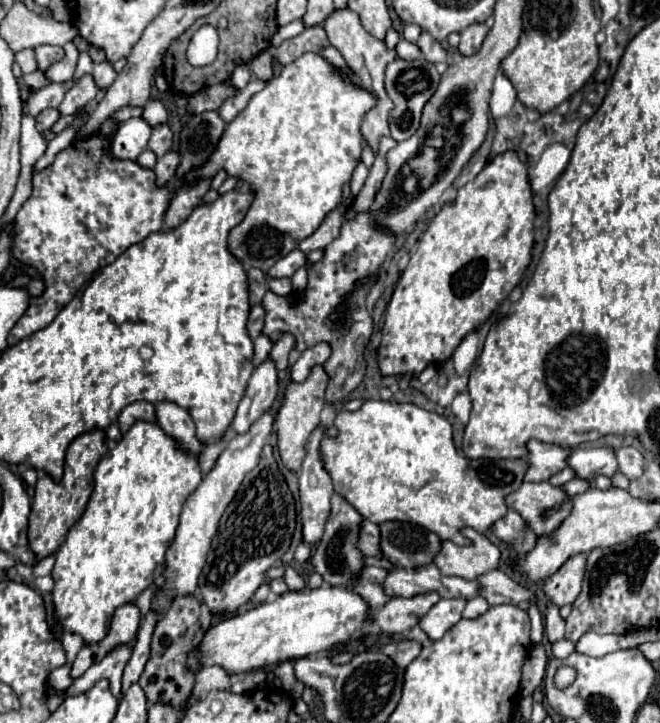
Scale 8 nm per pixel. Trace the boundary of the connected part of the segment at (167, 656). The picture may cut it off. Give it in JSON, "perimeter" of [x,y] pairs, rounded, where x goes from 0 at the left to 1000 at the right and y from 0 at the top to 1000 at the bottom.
{"perimeter":[[[285,822],[285,824],[267,824],[261,838],[239,858],[230,882],[230,907],[227,916],[221,918],[221,927],[215,929],[215,938],[209,941],[224,971],[252,971],[261,976],[279,976],[282,965],[288,963],[294,949],[294,932],[282,927],[282,905],[294,899],[294,882],[300,882],[303,871],[300,849],[303,849],[303,833],[294,822]]]}

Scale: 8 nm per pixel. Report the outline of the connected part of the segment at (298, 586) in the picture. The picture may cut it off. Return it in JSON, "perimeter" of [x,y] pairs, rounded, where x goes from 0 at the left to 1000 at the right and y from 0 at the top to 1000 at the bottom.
{"perimeter":[[[433,786],[433,791],[430,791],[430,802],[433,802],[433,808],[436,808],[439,816],[458,816],[458,813],[461,813],[461,802],[458,802],[458,797],[448,794],[442,786]]]}

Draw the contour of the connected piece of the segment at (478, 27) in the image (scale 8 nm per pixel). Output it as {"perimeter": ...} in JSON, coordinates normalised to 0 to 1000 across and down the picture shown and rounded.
{"perimeter":[[[727,30],[727,33],[712,33],[709,39],[703,39],[703,41],[697,44],[697,64],[694,64],[694,69],[697,69],[703,77],[718,75],[718,69],[724,69],[724,64],[733,58],[739,41],[742,41],[742,39],[739,39],[733,30]]]}

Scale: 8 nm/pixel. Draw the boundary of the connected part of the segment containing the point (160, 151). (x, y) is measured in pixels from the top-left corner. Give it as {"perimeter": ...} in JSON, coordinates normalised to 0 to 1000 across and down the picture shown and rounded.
{"perimeter":[[[239,172],[239,174],[233,174],[233,180],[230,180],[230,191],[227,191],[227,196],[224,196],[224,207],[230,207],[230,210],[236,210],[239,216],[248,216],[258,205],[261,205],[261,180],[255,177],[255,172]]]}

